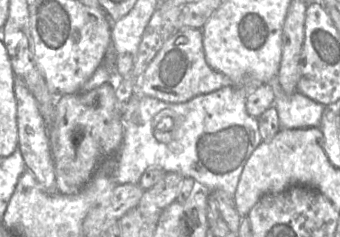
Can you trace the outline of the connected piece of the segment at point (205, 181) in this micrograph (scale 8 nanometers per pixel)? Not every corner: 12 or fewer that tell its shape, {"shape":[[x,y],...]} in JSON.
{"shape":[[248,93],[130,98],[117,184],[149,168],[234,199],[263,141]]}

